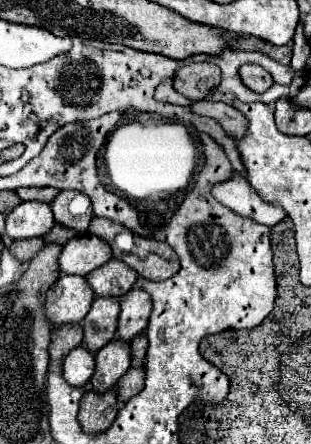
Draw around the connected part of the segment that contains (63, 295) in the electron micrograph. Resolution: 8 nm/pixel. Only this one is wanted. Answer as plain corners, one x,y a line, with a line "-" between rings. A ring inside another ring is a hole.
63,273
47,293
45,311
53,325
81,323
89,313
93,299
95,293
87,283
87,277

